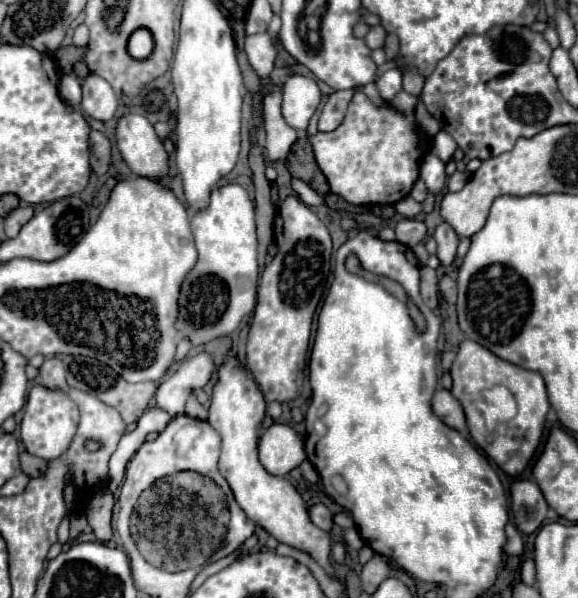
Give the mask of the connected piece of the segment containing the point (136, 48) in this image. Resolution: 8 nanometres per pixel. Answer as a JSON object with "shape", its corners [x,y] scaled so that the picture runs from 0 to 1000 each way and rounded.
{"shape":[[[239,47],[221,67],[221,90],[228,97],[249,100],[263,90],[263,80],[266,80],[266,67],[263,67],[263,57],[253,47]]]}

